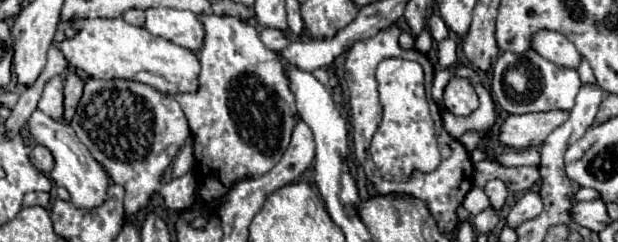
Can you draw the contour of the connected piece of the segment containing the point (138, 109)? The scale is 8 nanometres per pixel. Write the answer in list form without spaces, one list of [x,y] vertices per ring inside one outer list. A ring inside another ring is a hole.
[[[83,79],[83,97],[71,121],[79,141],[101,163],[113,183],[125,187],[125,215],[133,225],[137,213],[161,189],[161,177],[183,147],[189,125],[181,105],[167,93],[129,79]]]

